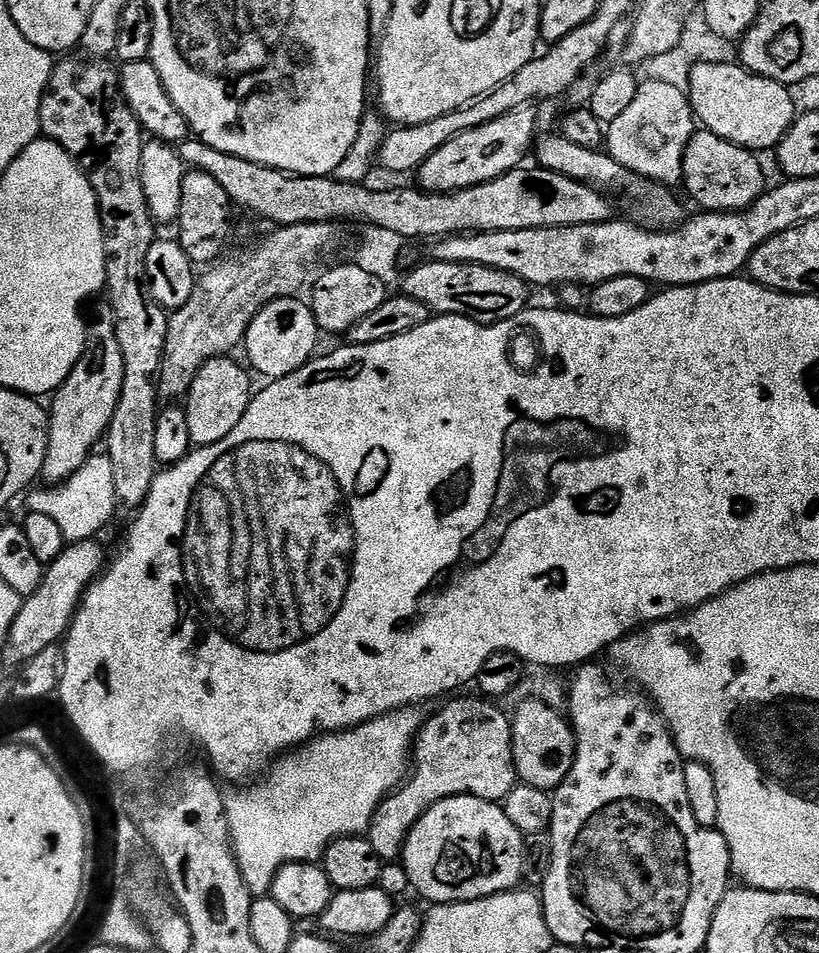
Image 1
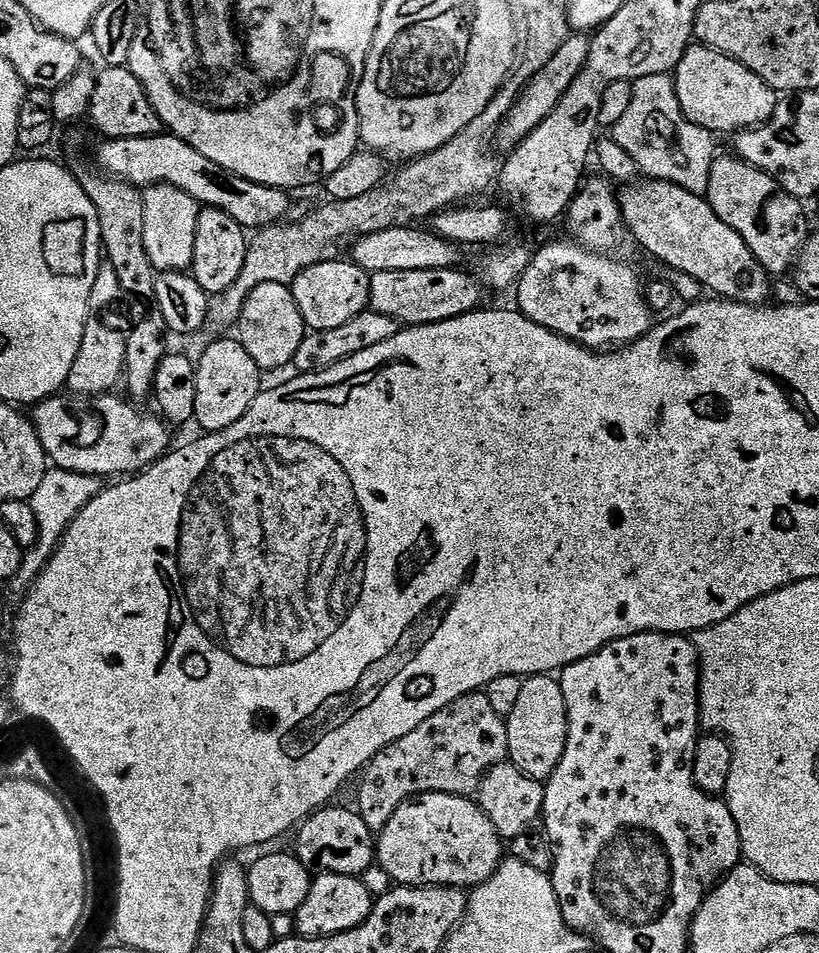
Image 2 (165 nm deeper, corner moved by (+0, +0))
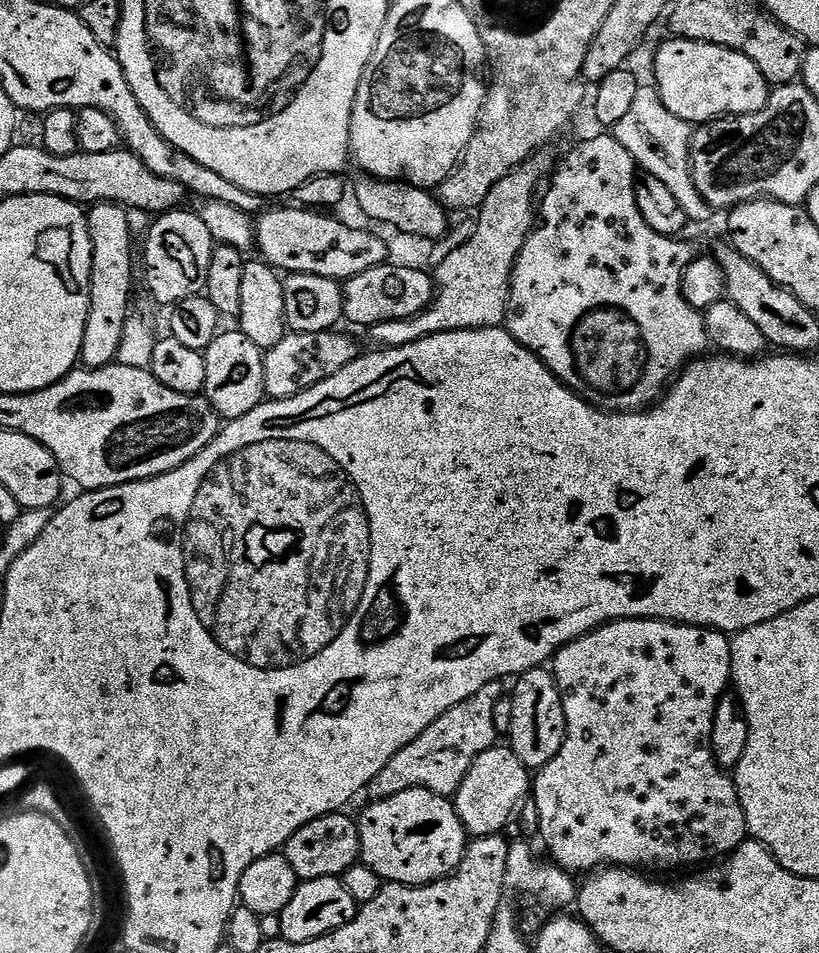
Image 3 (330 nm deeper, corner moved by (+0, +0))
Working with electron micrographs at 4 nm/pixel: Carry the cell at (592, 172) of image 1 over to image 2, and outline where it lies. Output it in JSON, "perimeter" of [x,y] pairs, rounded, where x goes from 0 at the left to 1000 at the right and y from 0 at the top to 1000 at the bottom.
{"perimeter":[[[792,188],[790,192],[788,197],[767,195],[756,203],[757,219],[762,235],[767,238],[767,248],[777,251],[799,272],[807,273],[812,282],[822,281],[824,284],[842,288],[844,292],[850,293],[871,312],[895,315],[902,319],[937,320],[938,310],[943,306],[941,300],[938,299],[938,286],[933,284],[926,271],[916,267],[916,258],[906,254],[904,247],[891,241],[891,237],[886,237],[886,233],[882,233],[877,225],[872,225],[863,209],[842,199],[833,199],[833,195],[812,189]]]}

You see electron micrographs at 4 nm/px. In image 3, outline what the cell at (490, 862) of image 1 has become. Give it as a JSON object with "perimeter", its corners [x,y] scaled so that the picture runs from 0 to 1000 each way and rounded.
{"perimeter":[[[507,827],[451,845],[437,856],[440,902],[452,909],[465,924],[504,930],[527,928],[551,919],[564,905],[574,878],[548,836]]]}

